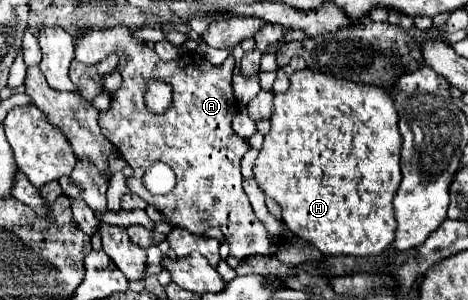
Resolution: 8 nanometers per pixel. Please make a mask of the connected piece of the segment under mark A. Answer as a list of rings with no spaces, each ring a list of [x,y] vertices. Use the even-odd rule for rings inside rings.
[[[120,25],[112,29],[92,29],[74,39],[74,55],[84,65],[94,65],[102,57],[106,57],[106,53],[118,53],[118,57],[122,59],[122,65],[118,67],[122,75],[122,87],[112,95],[110,109],[100,113],[98,123],[102,125],[102,133],[106,135],[106,139],[110,139],[110,143],[120,151],[126,163],[130,163],[130,167],[134,169],[132,177],[126,181],[128,189],[140,195],[146,203],[154,205],[162,213],[164,221],[172,227],[182,227],[190,233],[204,233],[204,229],[208,227],[220,227],[229,243],[230,255],[236,259],[244,259],[252,255],[274,255],[278,241],[268,231],[264,231],[264,225],[254,215],[252,205],[242,189],[240,159],[250,149],[250,145],[246,139],[238,137],[232,129],[232,117],[236,115],[236,105],[238,105],[232,93],[232,71],[236,67],[236,59],[228,55],[228,59],[222,65],[212,65],[200,53],[194,51],[194,53],[184,53],[174,61],[160,61],[154,49],[150,49],[142,41],[136,41],[130,35],[130,29],[120,27]],[[150,77],[162,77],[164,81],[170,81],[170,85],[174,87],[172,107],[164,115],[158,115],[158,117],[154,117],[152,113],[146,113],[146,105],[142,103],[142,93]],[[152,161],[164,161],[174,169],[178,181],[172,193],[152,195],[142,187],[142,175],[150,167]]]

